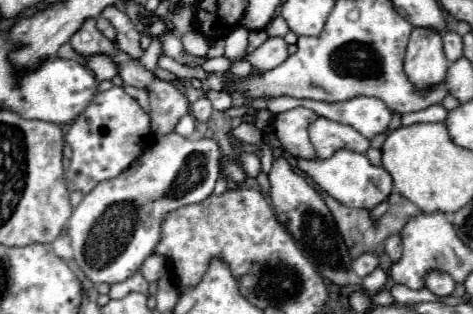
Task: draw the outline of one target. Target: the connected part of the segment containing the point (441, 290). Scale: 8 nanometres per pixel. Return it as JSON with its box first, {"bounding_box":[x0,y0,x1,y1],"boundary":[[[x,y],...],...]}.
{"bounding_box":[426,271,456,297],"boundary":[[[432,271],[426,275],[426,287],[436,297],[448,297],[448,295],[452,295],[456,283],[454,283],[454,279],[450,279],[450,275],[440,273],[440,271]]]}

